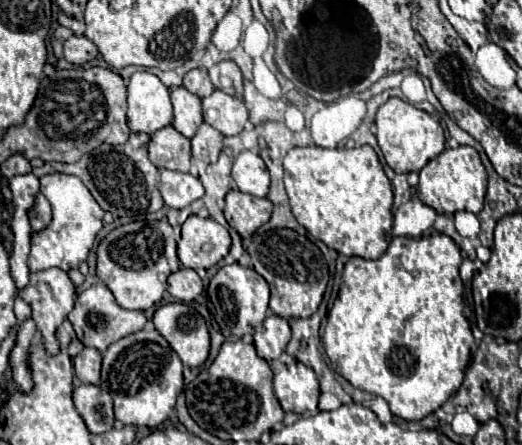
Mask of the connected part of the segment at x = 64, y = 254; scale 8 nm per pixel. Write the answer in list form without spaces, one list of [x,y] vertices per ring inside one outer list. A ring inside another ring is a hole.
[[[48,174],[42,176],[40,182],[42,182],[42,194],[52,204],[52,224],[32,236],[28,268],[30,272],[48,270],[48,268],[62,268],[68,272],[72,268],[78,268],[80,262],[88,258],[96,234],[102,230],[104,210],[92,198],[92,194],[82,184],[82,180],[78,180],[78,176]]]

